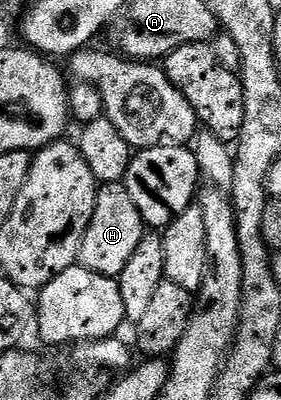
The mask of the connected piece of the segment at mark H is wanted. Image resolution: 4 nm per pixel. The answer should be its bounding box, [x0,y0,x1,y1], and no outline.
[78,181,144,278]

